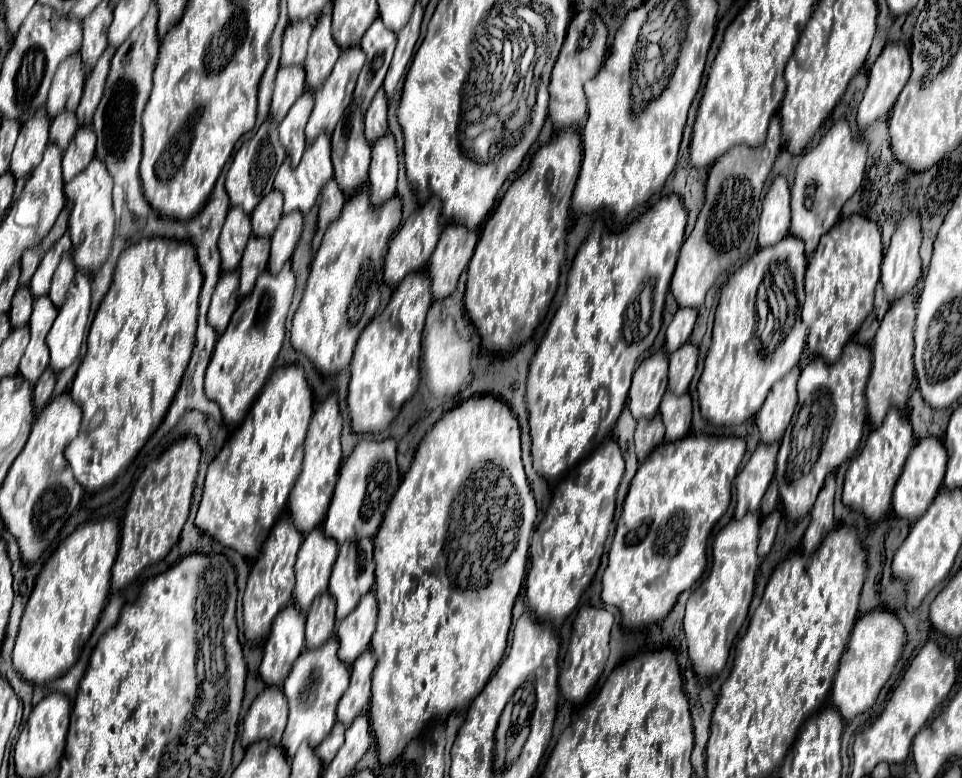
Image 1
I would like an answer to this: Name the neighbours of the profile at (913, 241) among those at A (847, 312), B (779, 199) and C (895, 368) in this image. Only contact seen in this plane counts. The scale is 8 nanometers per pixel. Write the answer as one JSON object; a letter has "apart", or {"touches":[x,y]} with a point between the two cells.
{"A":{"touches":[880,265]},"B":"apart","C":{"touches":[902,296]}}

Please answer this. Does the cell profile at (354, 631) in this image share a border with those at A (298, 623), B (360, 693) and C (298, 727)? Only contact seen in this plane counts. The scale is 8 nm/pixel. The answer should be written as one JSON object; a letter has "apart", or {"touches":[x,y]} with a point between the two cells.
{"A":"apart","B":{"touches":[358,657]},"C":{"touches":[338,653]}}

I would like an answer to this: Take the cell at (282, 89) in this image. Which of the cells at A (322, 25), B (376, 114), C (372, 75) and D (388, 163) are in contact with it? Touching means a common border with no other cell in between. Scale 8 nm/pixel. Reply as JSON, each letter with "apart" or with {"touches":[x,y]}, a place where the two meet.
{"A":{"touches":[305,76]},"B":"apart","C":"apart","D":"apart"}

